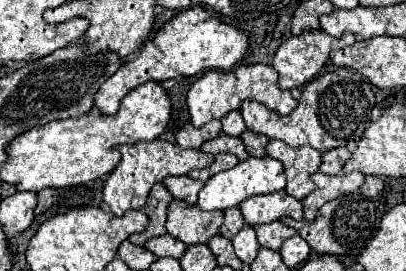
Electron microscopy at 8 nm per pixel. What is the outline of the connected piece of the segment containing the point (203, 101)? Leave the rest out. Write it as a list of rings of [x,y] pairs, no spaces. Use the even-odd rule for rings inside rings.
[[[240,65],[232,71],[206,71],[200,79],[194,81],[194,85],[188,91],[188,111],[190,121],[194,127],[202,127],[204,123],[212,119],[222,119],[226,113],[240,109],[244,99],[254,99],[262,105],[266,105],[272,111],[278,111],[280,115],[288,115],[296,107],[296,99],[290,95],[290,91],[282,91],[278,87],[278,73],[270,65]]]

